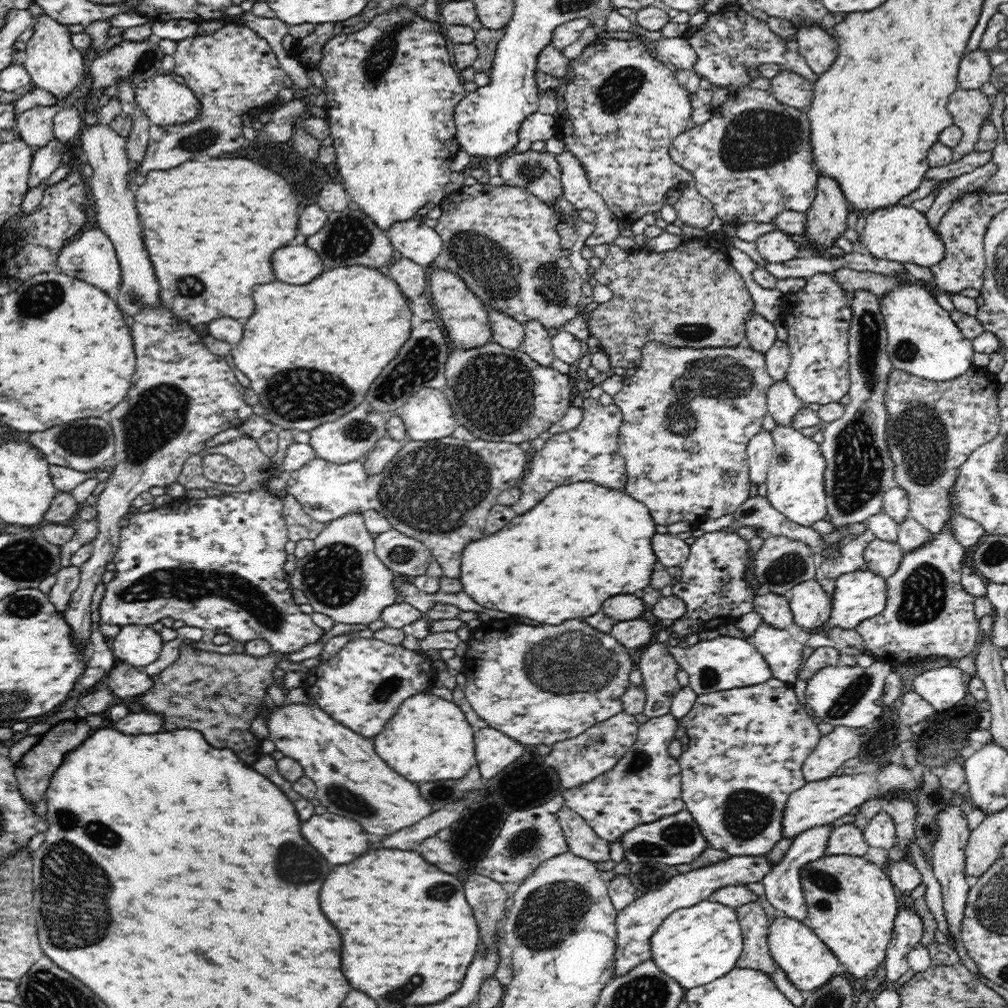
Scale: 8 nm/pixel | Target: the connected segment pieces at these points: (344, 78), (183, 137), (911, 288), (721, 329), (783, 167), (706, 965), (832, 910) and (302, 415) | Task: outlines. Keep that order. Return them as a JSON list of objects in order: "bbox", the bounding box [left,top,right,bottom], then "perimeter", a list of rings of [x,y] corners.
[{"bbox":[319,7,469,232],"perimeter":[[[408,7],[376,15],[364,30],[332,38],[324,46],[319,72],[327,84],[325,118],[328,134],[336,147],[342,184],[360,211],[387,232],[397,222],[414,218],[426,204],[440,204],[448,196],[444,188],[450,182],[452,159],[459,151],[454,110],[469,94],[450,64],[444,27],[422,19]]]},{"bbox":[134,20,286,178],"perimeter":[[[224,20],[224,24],[224,28],[212,36],[198,36],[198,38],[188,38],[177,42],[176,51],[172,55],[176,61],[172,75],[184,78],[188,88],[192,89],[196,97],[200,99],[202,111],[200,118],[194,124],[186,123],[169,127],[150,126],[144,158],[140,158],[139,166],[134,169],[134,172],[137,172],[141,178],[150,174],[150,170],[176,168],[178,164],[182,164],[186,160],[204,162],[208,158],[218,158],[222,154],[228,154],[230,150],[238,150],[244,142],[239,115],[243,112],[249,116],[261,114],[272,102],[277,101],[278,92],[285,88],[286,74],[278,62],[274,49],[270,48],[268,42],[250,28],[235,21]]]},{"bbox":[881,280,975,382],"perimeter":[[[914,280],[911,285],[900,285],[881,298],[881,310],[887,332],[887,351],[894,370],[934,382],[951,381],[971,368],[975,352],[973,342],[964,338],[961,330],[950,318],[950,313],[938,305],[936,297],[930,293],[930,285]]]},{"bbox":[584,238,754,370],"perimeter":[[[698,238],[689,239],[686,242],[680,243],[674,250],[669,250],[666,252],[656,253],[652,251],[642,252],[642,251],[626,251],[620,249],[617,245],[612,244],[601,244],[598,246],[593,246],[595,254],[595,270],[593,276],[598,280],[599,284],[603,284],[612,290],[613,296],[608,302],[600,304],[596,310],[590,314],[584,315],[584,321],[586,322],[590,336],[598,339],[600,342],[600,350],[604,351],[608,355],[608,363],[612,370],[618,368],[619,366],[625,369],[636,368],[642,360],[643,348],[647,342],[656,341],[666,346],[671,347],[692,347],[693,349],[705,349],[705,348],[728,348],[735,347],[743,344],[746,341],[747,336],[747,326],[746,321],[751,317],[754,312],[754,302],[744,280],[740,274],[732,267],[730,264],[727,254],[724,254],[722,248],[714,248],[710,244],[709,238]]]},{"bbox":[671,88,819,226],"perimeter":[[[744,88],[730,92],[729,97],[725,104],[713,110],[706,123],[672,138],[671,160],[692,174],[696,190],[711,202],[715,215],[733,226],[745,222],[772,223],[776,214],[786,209],[810,210],[817,193],[819,173],[812,163],[807,113],[781,104],[766,90]]]},{"bbox":[650,900,743,990],"perimeter":[[[705,900],[697,905],[678,909],[669,914],[652,935],[650,944],[652,959],[656,966],[678,981],[684,990],[692,990],[723,977],[737,966],[737,960],[743,951],[743,932],[739,923],[739,915],[734,907]]]},{"bbox":[802,855,899,980],"perimeter":[[[825,855],[804,865],[802,888],[807,904],[804,924],[840,961],[842,970],[862,980],[885,960],[899,911],[897,889],[882,868],[866,857]]]},{"bbox":[229,266,413,432],"perimeter":[[[366,266],[336,267],[320,274],[320,278],[312,280],[310,284],[294,285],[286,282],[270,282],[270,284],[260,284],[254,288],[254,300],[256,300],[256,310],[250,318],[243,320],[243,336],[240,342],[231,345],[229,360],[234,367],[241,370],[250,380],[251,389],[258,396],[258,404],[264,408],[264,419],[272,423],[277,430],[290,430],[294,432],[308,431],[315,429],[325,422],[334,422],[337,418],[343,417],[359,404],[365,401],[370,385],[378,378],[378,374],[384,370],[384,366],[396,358],[398,350],[410,336],[410,317],[413,315],[409,308],[408,299],[402,295],[400,287],[392,277],[384,276],[378,269]]]}]

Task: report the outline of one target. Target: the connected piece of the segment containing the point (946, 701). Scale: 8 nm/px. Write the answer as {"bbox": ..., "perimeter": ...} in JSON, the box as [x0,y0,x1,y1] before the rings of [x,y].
{"bbox":[912,665,966,713],"perimeter":[[[947,665],[927,670],[912,680],[913,690],[934,710],[942,713],[966,696],[966,684],[960,669]]]}

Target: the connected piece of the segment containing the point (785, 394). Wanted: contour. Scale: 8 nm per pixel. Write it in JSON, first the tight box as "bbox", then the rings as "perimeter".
{"bbox":[767,380,802,427],"perimeter":[[[786,380],[773,383],[767,389],[767,412],[777,425],[792,427],[793,418],[802,409],[802,404]]]}

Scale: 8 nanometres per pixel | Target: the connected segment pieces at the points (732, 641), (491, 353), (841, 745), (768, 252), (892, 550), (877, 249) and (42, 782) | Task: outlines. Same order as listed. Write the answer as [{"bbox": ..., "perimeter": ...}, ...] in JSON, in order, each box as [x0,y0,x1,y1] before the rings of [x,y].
[{"bbox":[668,635,772,696],"perimeter":[[[719,635],[713,640],[700,640],[694,646],[672,643],[668,651],[674,655],[681,670],[687,672],[689,687],[696,696],[759,685],[772,678],[762,654],[744,638]]]},{"bbox":[442,341,573,445],"perimeter":[[[494,341],[473,349],[454,349],[445,364],[447,383],[442,392],[447,396],[457,423],[472,432],[476,439],[488,442],[505,442],[519,445],[526,440],[538,438],[542,432],[558,422],[571,406],[573,395],[571,380],[566,375],[538,365],[520,349],[506,349]]]},{"bbox":[802,726,860,782],"perimeter":[[[834,726],[833,730],[826,734],[821,735],[816,748],[807,756],[804,761],[802,770],[804,778],[807,782],[819,781],[823,778],[834,776],[834,772],[850,758],[856,758],[860,750],[860,731],[851,729],[847,726]]]},{"bbox":[755,230,799,264],"perimeter":[[[774,230],[763,234],[755,243],[758,254],[765,262],[778,264],[799,256],[798,243],[792,241],[790,236],[782,231]]]},{"bbox":[863,539,904,580],"perimeter":[[[875,539],[863,553],[864,570],[868,570],[885,580],[896,573],[904,551],[896,544]]]},{"bbox":[860,204,945,268],"perimeter":[[[898,204],[875,210],[864,216],[860,228],[862,242],[876,258],[914,263],[926,268],[932,268],[944,258],[945,246],[940,234],[930,226],[927,216],[913,206]]]},{"bbox":[16,719,92,804],"perimeter":[[[70,719],[60,722],[50,730],[40,736],[40,740],[26,753],[26,756],[17,762],[16,776],[20,781],[20,792],[31,804],[36,804],[50,786],[51,778],[56,769],[64,762],[64,756],[84,744],[84,741],[92,734],[90,727],[86,725],[84,719]]]}]

